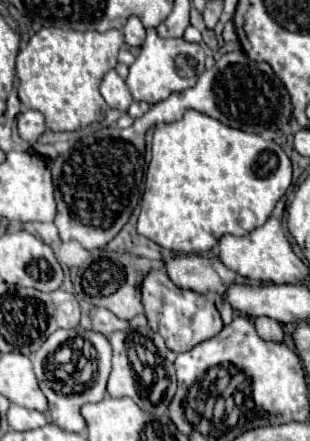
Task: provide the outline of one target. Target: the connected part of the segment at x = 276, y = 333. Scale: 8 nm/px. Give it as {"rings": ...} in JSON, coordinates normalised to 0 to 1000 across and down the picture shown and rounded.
{"rings":[[[832,719],[826,728],[826,751],[852,773],[884,773],[884,778],[910,778],[916,769],[916,751],[910,737],[871,719]]]}

